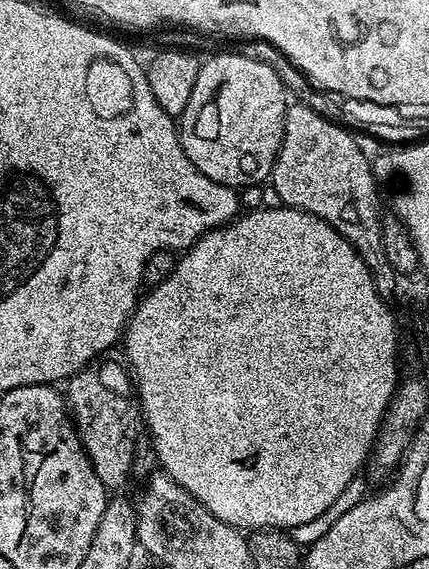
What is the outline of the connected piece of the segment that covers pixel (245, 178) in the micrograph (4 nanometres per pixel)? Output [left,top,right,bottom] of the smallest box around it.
[179,55,285,189]

